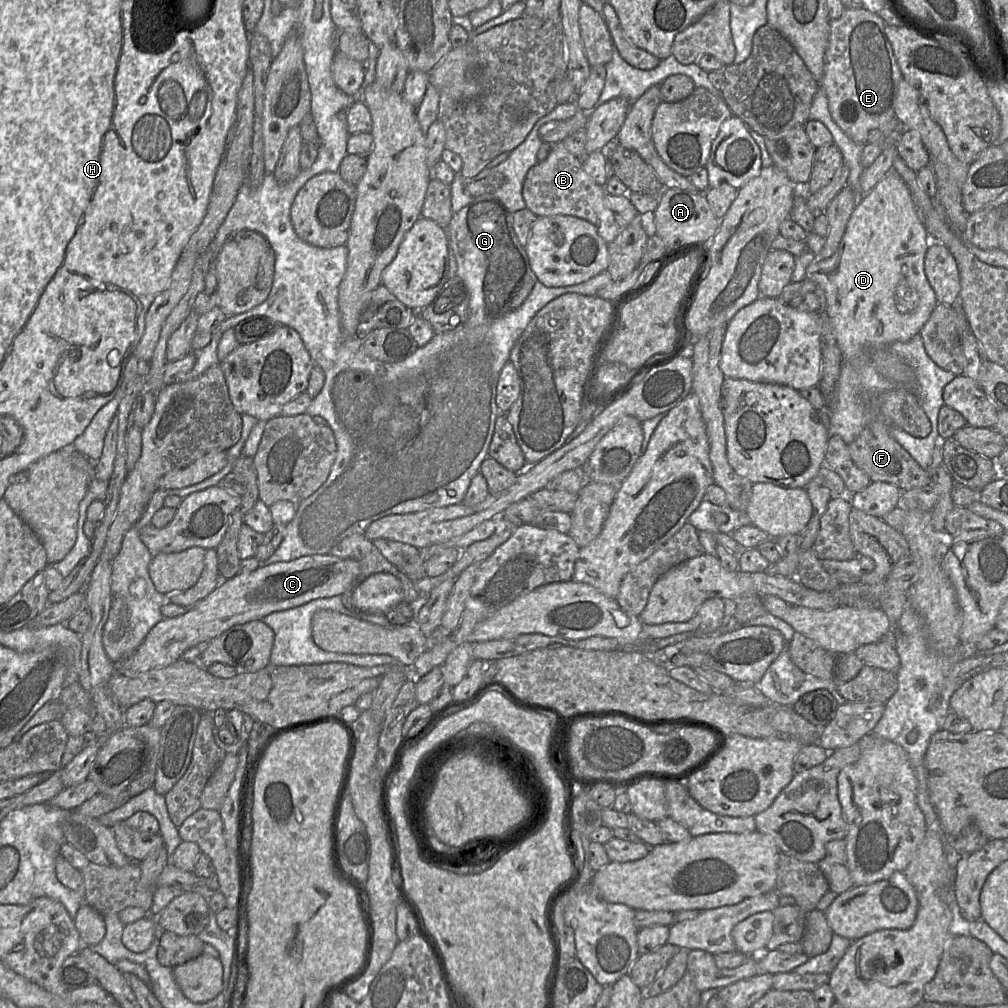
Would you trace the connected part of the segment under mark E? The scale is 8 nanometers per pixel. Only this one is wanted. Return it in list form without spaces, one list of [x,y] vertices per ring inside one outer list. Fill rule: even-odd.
[[[845,8],[842,15],[830,20],[830,34],[824,57],[824,71],[819,87],[824,90],[830,114],[835,123],[854,142],[867,143],[871,130],[886,125],[894,116],[894,100],[903,79],[889,39],[885,34],[885,21],[866,9]]]

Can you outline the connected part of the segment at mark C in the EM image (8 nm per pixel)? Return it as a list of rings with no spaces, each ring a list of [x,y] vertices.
[[[330,553],[313,554],[287,562],[261,565],[252,572],[238,573],[231,579],[221,580],[219,585],[204,599],[197,602],[180,616],[163,618],[147,634],[137,650],[127,658],[115,664],[120,673],[135,676],[154,668],[161,668],[181,659],[184,653],[201,642],[210,642],[229,628],[252,620],[261,620],[264,616],[281,610],[303,605],[317,598],[342,595],[351,585],[357,585],[359,563],[349,558],[340,558]]]

